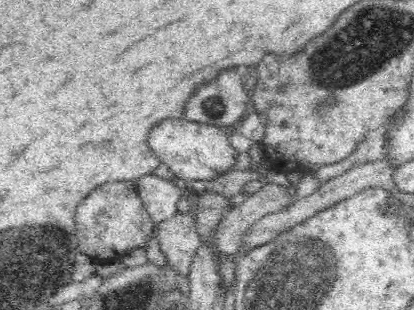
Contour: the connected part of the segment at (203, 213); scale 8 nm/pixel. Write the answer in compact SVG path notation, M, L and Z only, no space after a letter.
M215 191L200 192L200 197L196 199L196 205L193 213L196 220L195 226L200 240L211 244L215 238L215 230L221 222L221 216L227 214L234 205L231 203L230 197L215 193Z

